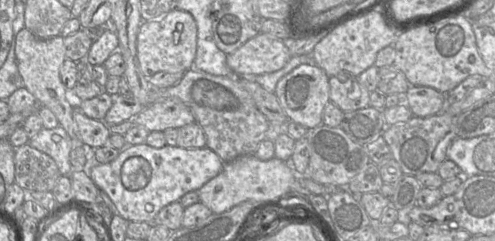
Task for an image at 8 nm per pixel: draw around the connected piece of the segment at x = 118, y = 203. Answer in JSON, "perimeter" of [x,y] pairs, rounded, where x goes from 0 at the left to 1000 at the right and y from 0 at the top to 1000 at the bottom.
{"perimeter":[[[291,593],[255,606],[228,668],[186,689],[180,730],[220,813],[248,909],[307,925],[327,863],[364,834],[380,797],[402,788],[448,710],[451,685],[446,656],[420,610],[311,614]]]}

